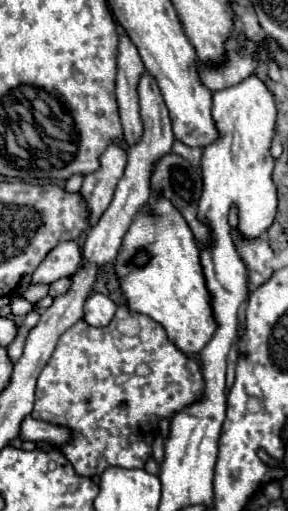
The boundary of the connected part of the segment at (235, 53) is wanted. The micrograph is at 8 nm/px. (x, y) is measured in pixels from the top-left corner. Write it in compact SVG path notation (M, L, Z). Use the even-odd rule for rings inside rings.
M235 34L227 40L227 60L221 66L209 68L205 64L199 64L199 74L203 84L209 90L223 90L227 86L239 84L249 74L255 72L259 66L259 58L255 58L257 44L251 42L243 34Z

